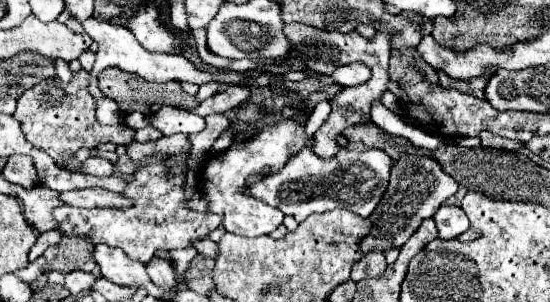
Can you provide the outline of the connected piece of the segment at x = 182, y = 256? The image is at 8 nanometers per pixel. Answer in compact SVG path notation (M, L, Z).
M188 247L184 251L170 251L170 257L172 257L172 263L174 263L174 271L180 275L180 279L184 279L188 263L196 257L196 249Z

